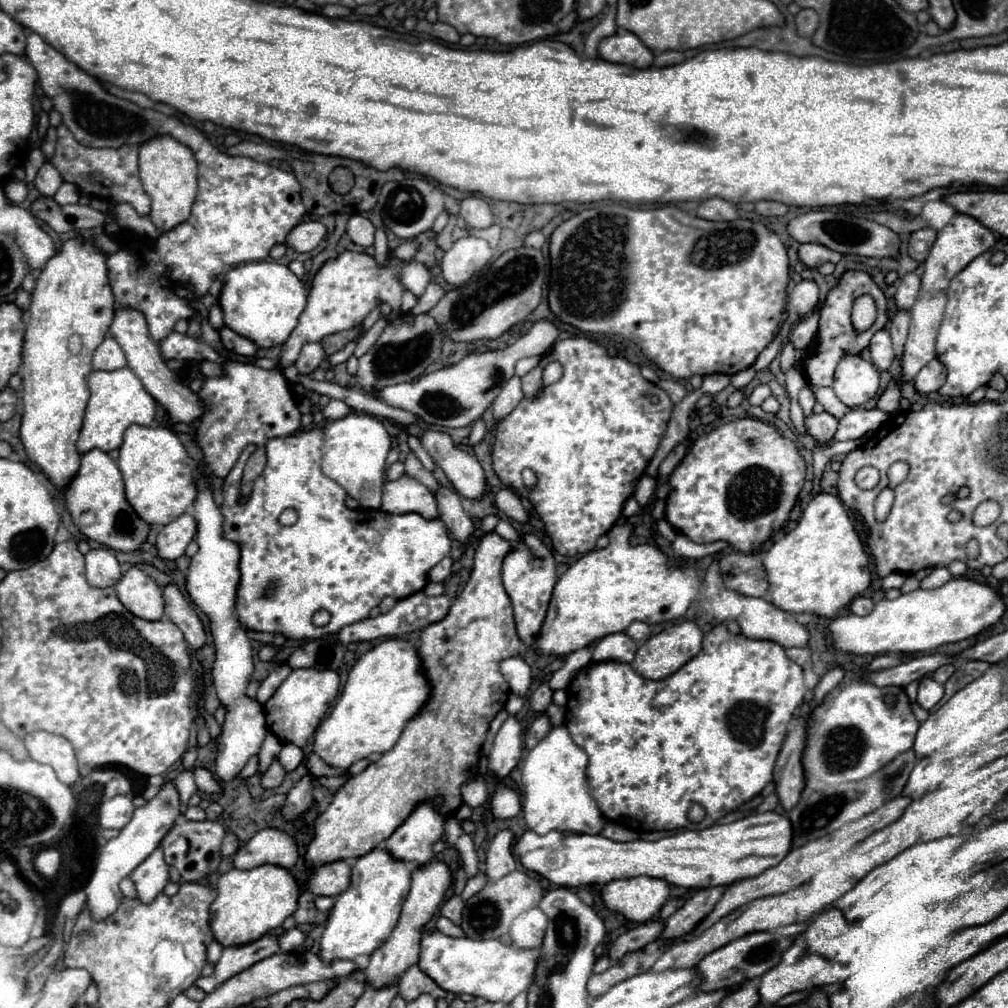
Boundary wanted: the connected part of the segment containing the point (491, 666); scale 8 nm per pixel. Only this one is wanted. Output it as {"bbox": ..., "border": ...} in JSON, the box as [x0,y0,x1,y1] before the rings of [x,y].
{"bbox":[305,533,525,869],"border":[[[487,533],[475,549],[471,577],[465,589],[453,601],[447,617],[421,631],[419,659],[421,659],[421,669],[431,685],[429,701],[405,725],[395,747],[391,751],[385,751],[381,759],[371,763],[363,773],[349,777],[333,795],[333,801],[329,803],[325,813],[317,817],[313,841],[309,843],[305,853],[307,869],[333,863],[339,859],[361,857],[373,851],[379,843],[391,837],[391,833],[411,815],[411,811],[419,803],[431,803],[435,799],[435,779],[437,779],[437,797],[443,797],[443,803],[437,805],[439,813],[443,813],[445,817],[453,817],[459,805],[463,803],[461,787],[479,775],[479,753],[485,741],[485,733],[489,729],[491,719],[499,713],[499,709],[503,709],[507,701],[509,687],[499,671],[499,663],[507,657],[521,655],[525,649],[515,631],[513,607],[509,605],[509,597],[501,583],[501,563],[509,551],[511,551],[509,541],[501,539],[497,533]]]}

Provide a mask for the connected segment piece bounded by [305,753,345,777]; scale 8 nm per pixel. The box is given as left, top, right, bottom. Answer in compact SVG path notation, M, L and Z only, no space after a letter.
M309 753L309 757L307 757L305 763L307 763L309 773L315 775L315 777L331 777L331 775L343 775L343 773L345 773L345 771L341 771L341 769L329 767L329 765L323 763L315 753Z

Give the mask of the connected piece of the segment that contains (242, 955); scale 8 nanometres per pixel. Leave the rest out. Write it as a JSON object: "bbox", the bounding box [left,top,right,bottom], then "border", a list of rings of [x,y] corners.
{"bbox":[195,935,279,995],"border":[[[263,935],[263,939],[241,947],[225,947],[219,963],[215,965],[215,971],[209,977],[199,977],[199,981],[195,981],[195,987],[209,995],[233,975],[241,973],[243,969],[249,969],[257,961],[267,959],[275,953],[279,953],[279,943],[275,935]]]}

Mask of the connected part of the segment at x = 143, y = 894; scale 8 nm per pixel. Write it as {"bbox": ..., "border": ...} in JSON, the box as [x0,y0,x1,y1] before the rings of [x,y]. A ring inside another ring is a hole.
{"bbox":[131,847,169,903],"border":[[[157,847],[133,873],[131,879],[135,881],[137,887],[137,897],[143,903],[151,903],[167,885],[169,873],[167,873],[167,863],[163,859],[163,849]]]}

